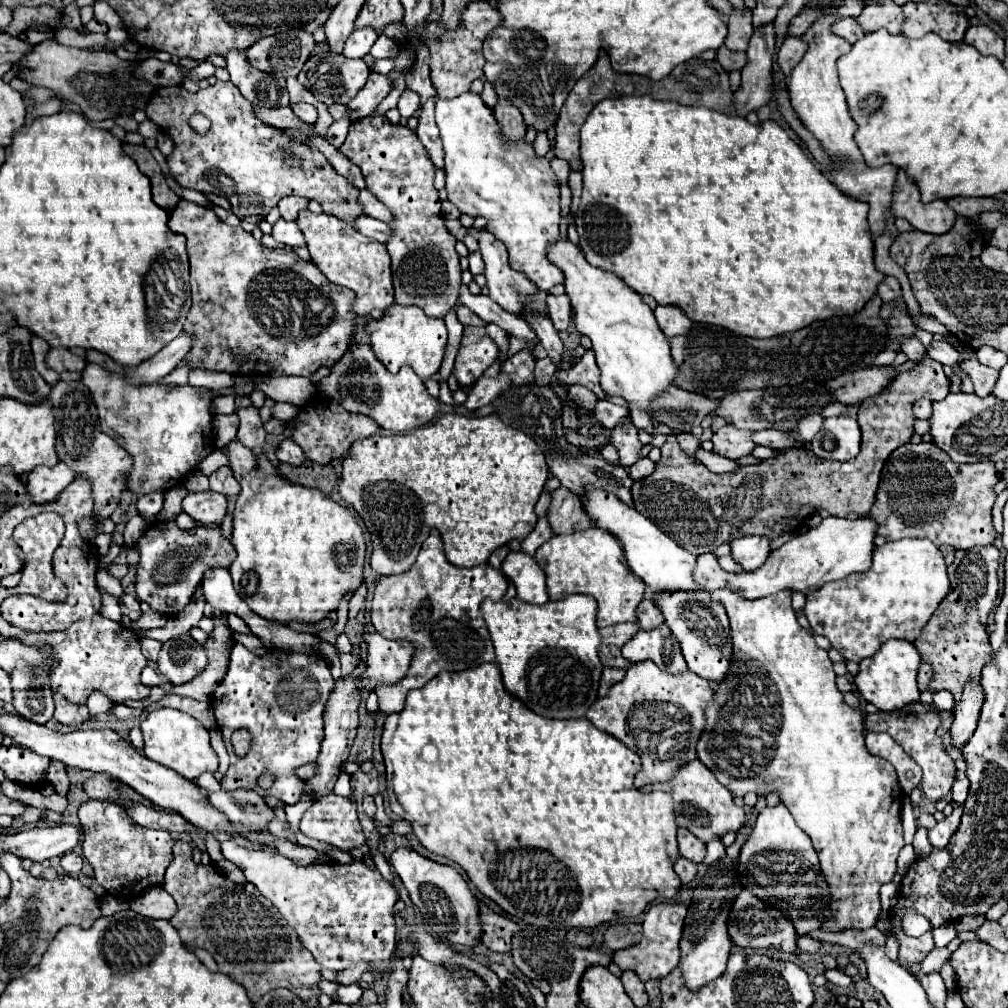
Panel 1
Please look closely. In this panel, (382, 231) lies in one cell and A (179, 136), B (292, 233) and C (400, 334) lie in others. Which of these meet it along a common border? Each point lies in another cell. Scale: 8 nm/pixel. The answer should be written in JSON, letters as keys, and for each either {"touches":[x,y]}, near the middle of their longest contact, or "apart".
{"A":{"touches":[357,218]},"B":"apart","C":"apart"}

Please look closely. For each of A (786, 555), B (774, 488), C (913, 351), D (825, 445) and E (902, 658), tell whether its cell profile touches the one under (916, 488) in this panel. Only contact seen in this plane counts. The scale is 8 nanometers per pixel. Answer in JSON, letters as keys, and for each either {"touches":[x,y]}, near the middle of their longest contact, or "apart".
{"A":{"touches":[874,520]},"B":{"touches":[880,473]},"C":"apart","D":"apart","E":"apart"}

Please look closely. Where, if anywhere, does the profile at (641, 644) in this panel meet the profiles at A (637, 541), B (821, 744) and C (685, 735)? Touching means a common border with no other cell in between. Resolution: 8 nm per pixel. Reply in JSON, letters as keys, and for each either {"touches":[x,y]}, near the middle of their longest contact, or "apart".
{"A":"apart","B":"apart","C":{"touches":[658,667]}}

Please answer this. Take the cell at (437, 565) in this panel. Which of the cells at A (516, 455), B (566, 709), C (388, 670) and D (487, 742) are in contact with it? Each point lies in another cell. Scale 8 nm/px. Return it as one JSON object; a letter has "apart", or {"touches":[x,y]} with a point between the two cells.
{"A":{"touches":[444,554]},"B":{"touches":[486,624]},"C":{"touches":[410,657]},"D":{"touches":[433,678]}}

